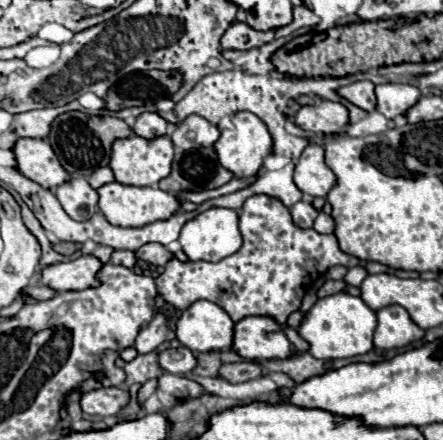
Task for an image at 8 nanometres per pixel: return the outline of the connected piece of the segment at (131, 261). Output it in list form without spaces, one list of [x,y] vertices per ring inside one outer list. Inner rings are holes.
[[[116,250],[116,252],[112,254],[112,262],[118,264],[118,266],[126,266],[126,268],[134,270],[138,258],[136,258],[134,252],[130,252],[130,250]]]

